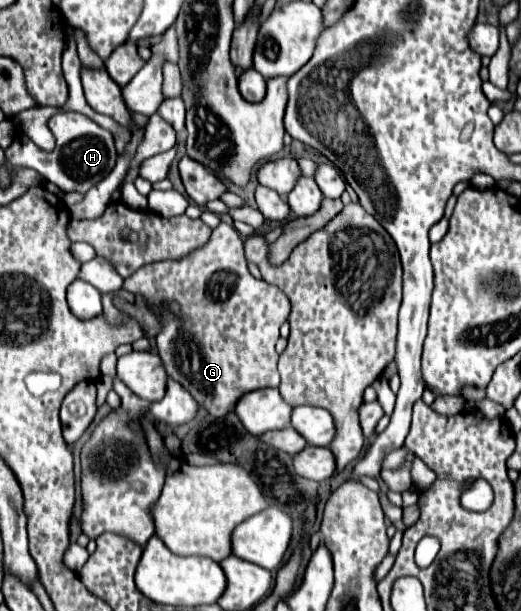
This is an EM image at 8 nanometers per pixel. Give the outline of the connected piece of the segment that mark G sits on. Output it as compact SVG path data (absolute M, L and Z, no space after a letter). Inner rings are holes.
M220 223L212 231L212 237L204 249L198 249L196 253L180 261L144 265L132 277L124 279L122 291L132 293L134 297L140 295L146 301L148 309L160 317L162 327L156 335L156 349L168 377L172 377L186 391L190 391L190 395L196 397L198 405L204 407L210 415L226 415L244 393L280 385L280 375L276 369L278 353L274 345L280 337L280 325L290 313L290 301L274 285L258 281L250 275L244 259L244 245L234 227ZM174 301L180 305L180 317L172 313L170 305Z

